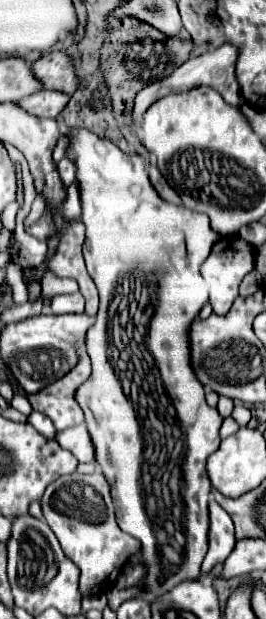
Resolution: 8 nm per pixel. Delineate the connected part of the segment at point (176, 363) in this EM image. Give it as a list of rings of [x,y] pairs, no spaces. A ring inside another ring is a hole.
[[[77,129],[67,133],[69,147],[67,157],[75,163],[77,175],[75,181],[79,185],[79,199],[83,209],[83,223],[87,229],[87,239],[83,245],[83,257],[87,263],[87,271],[93,277],[99,289],[99,313],[97,323],[87,331],[87,353],[93,363],[91,377],[77,389],[77,403],[85,413],[85,423],[91,433],[97,463],[101,465],[107,481],[111,483],[111,495],[115,503],[117,523],[119,527],[141,541],[141,557],[147,565],[147,575],[143,579],[145,591],[153,595],[163,595],[179,581],[185,579],[199,579],[199,569],[203,557],[207,553],[207,533],[209,533],[209,513],[207,513],[207,499],[209,499],[209,477],[207,477],[207,457],[217,451],[219,447],[219,427],[223,417],[217,413],[215,407],[205,403],[203,385],[197,381],[191,365],[189,365],[189,337],[187,329],[191,321],[197,317],[201,307],[207,303],[207,285],[199,273],[201,263],[209,257],[211,247],[219,239],[215,231],[211,231],[209,217],[203,213],[189,211],[185,207],[171,205],[159,197],[153,189],[145,159],[137,153],[123,153],[119,147],[113,147],[111,141],[99,139],[95,133],[87,129]],[[133,275],[145,277],[147,285],[157,285],[157,305],[153,309],[153,317],[147,331],[147,349],[155,355],[157,369],[161,373],[167,397],[171,399],[171,411],[167,419],[167,431],[161,437],[145,437],[141,433],[141,425],[131,401],[125,397],[121,383],[109,363],[107,349],[107,321],[109,321],[109,303],[113,299],[115,287],[119,277]]]

